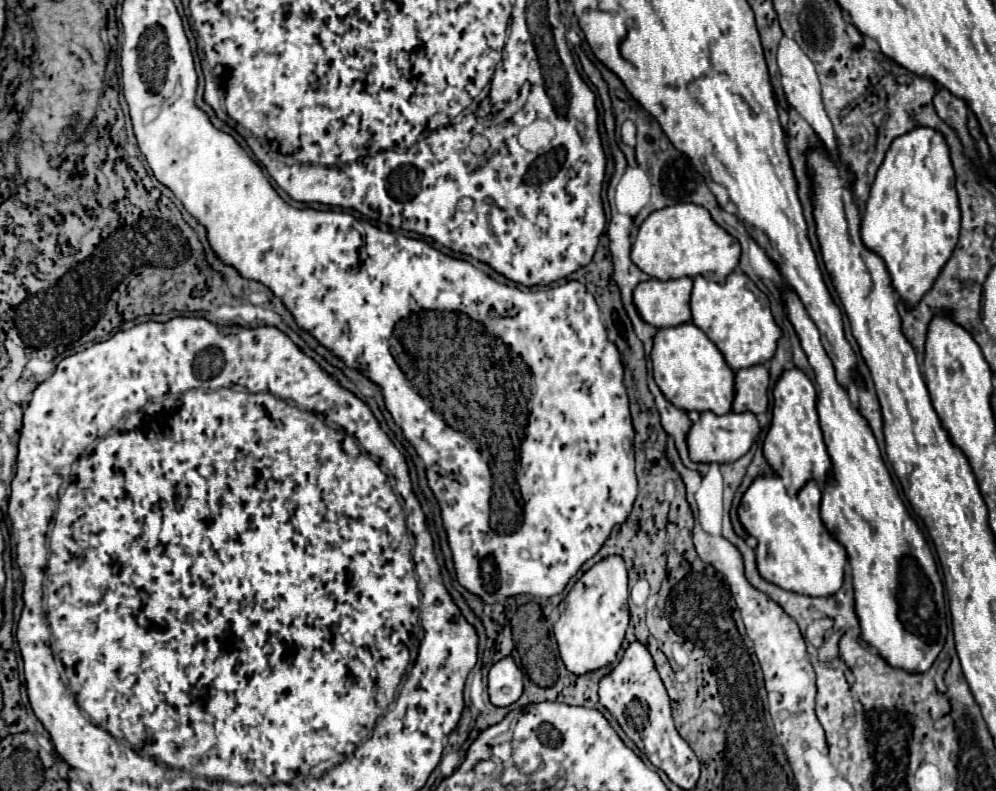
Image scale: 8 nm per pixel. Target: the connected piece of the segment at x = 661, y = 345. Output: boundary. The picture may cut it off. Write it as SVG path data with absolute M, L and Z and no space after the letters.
M686 322L682 326L674 326L674 328L660 328L654 338L652 366L654 366L654 380L656 380L658 388L676 408L686 410L686 412L710 410L718 416L730 412L730 402L734 402L734 372L726 364L722 352L716 348L716 344L696 324Z

